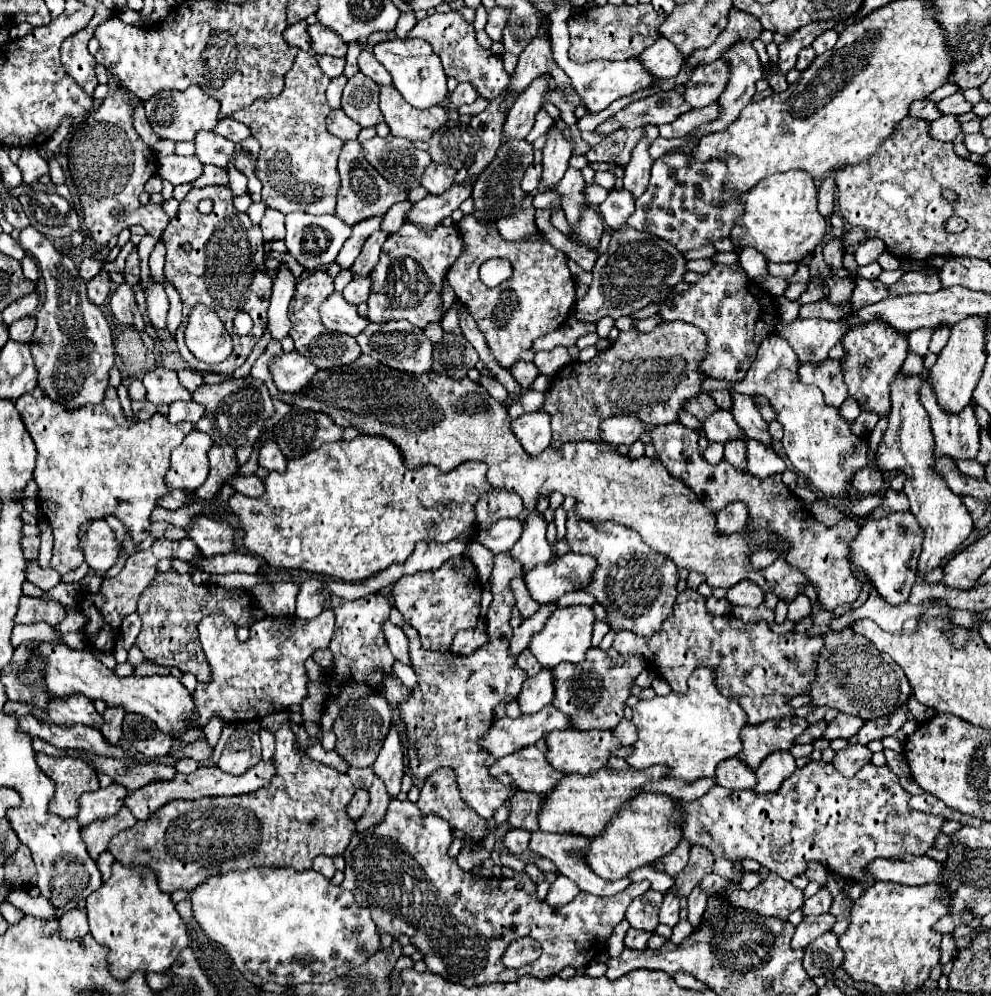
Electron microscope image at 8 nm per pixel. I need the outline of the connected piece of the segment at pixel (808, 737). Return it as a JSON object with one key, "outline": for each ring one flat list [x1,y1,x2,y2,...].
{"outline":[[821,720,821,722,817,722,817,724,813,724,813,726,809,726,807,728,807,732,803,732,795,742,799,742,799,744,803,744,803,742,813,742,813,740,817,740,817,738,821,738,823,736,823,730,827,728,827,722,825,720]]}

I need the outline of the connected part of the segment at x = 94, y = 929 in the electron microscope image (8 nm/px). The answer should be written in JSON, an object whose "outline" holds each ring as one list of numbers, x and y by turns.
{"outline":[[121,862,113,864,113,874,103,886,87,898,87,916,89,916,89,928,91,936,105,946,107,952,107,962,109,962,109,972,123,980,129,978,133,972,167,972,171,964,177,960,179,952,187,948,187,926,179,912,175,910,175,904,171,896,163,890,159,890,157,876,147,870,147,866,123,866]]}

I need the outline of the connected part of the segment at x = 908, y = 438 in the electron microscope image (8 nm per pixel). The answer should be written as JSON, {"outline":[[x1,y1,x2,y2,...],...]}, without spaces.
{"outline":[[897,374,893,386,891,386,891,414,889,414,889,426,883,434,883,440,879,444,879,450,875,454,875,462,879,468,897,468,905,472,907,480,903,486,903,492,907,494,911,502,911,512,925,528,925,540,923,540,923,552,919,556,919,570,917,570,917,582,925,582,927,572,937,568,945,556,951,556,959,544,973,532,973,520,965,504,961,502,961,496,955,496,951,490,947,490,947,484,931,470,931,458,933,458,933,434,929,426,929,418,925,408,919,404,919,382,921,376,903,378]]}

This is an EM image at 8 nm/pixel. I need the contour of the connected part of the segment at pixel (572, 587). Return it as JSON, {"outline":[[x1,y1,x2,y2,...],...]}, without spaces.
{"outline":[[569,552,551,562,551,566,539,566,539,570,531,570,531,574,525,574,523,578,531,596,539,604,547,604,569,592,583,590,591,582,595,568,597,562,593,556]]}

